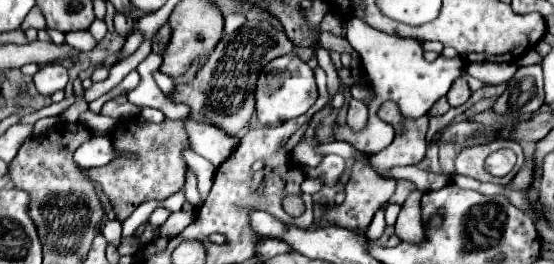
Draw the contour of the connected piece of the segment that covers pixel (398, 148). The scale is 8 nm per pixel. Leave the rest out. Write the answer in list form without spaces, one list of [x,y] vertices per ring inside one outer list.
[[[384,103],[378,111],[378,117],[394,125],[396,137],[394,141],[382,149],[380,153],[370,157],[372,167],[380,175],[388,175],[394,167],[418,165],[426,157],[428,143],[426,133],[429,126],[429,116],[420,119],[404,119],[394,103]]]

